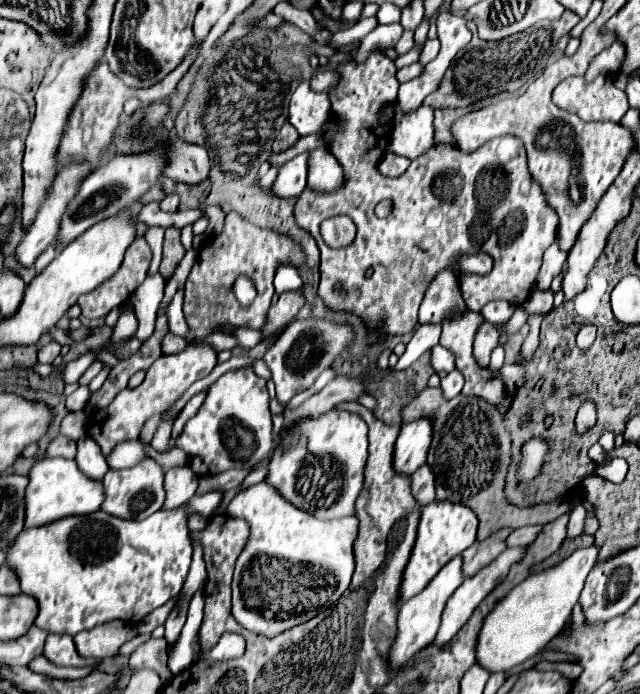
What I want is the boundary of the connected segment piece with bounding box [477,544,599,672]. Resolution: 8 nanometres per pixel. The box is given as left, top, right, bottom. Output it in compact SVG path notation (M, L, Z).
M595 544L575 550L559 566L531 574L525 582L515 586L501 602L497 602L495 610L487 616L479 632L477 664L487 668L489 672L507 672L523 664L531 656L541 654L571 616L571 610L583 590L583 582L597 562L597 554L599 546Z

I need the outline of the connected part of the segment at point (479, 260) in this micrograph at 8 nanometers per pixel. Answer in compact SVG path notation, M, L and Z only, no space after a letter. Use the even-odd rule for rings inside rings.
M475 254L475 256L463 256L463 260L457 260L455 270L457 272L473 272L473 274L487 274L491 270L491 256L487 254Z

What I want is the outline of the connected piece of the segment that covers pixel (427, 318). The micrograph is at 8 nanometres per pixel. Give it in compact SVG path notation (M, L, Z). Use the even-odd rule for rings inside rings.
M449 270L439 274L423 298L419 311L419 324L443 324L443 320L455 312L465 312L467 307L459 294L459 284Z

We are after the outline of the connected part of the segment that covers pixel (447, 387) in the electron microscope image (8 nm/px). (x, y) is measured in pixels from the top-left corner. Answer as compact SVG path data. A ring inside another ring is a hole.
M457 370L441 378L441 390L445 398L455 398L461 392L461 388L463 388L463 376Z

